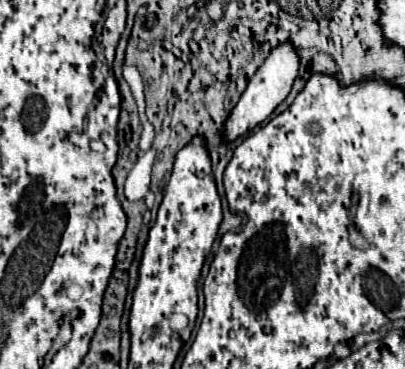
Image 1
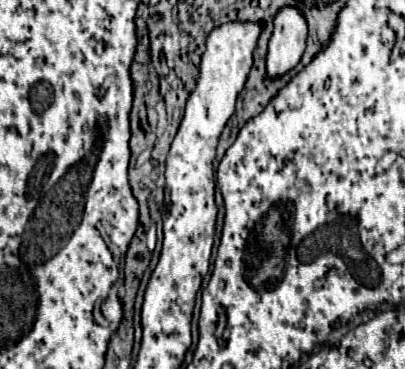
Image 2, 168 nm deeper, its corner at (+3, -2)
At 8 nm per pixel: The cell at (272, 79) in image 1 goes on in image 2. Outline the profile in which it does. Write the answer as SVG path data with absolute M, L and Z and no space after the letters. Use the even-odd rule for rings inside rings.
M285 7L275 17L275 29L267 47L265 77L277 79L295 69L305 51L307 23L297 9Z

